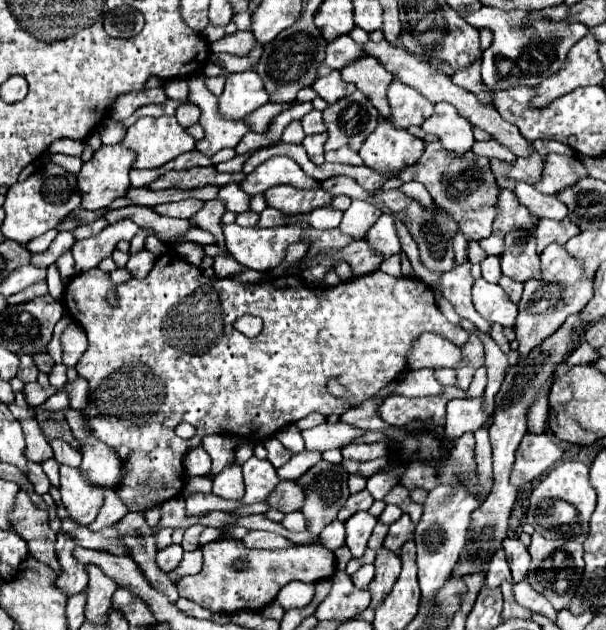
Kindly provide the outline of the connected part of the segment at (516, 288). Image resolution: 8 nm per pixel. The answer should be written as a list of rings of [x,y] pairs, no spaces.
[[[505,275],[501,277],[499,285],[505,289],[505,293],[509,295],[509,299],[521,299],[521,293],[523,293],[523,283],[515,283],[513,279],[507,279]]]

